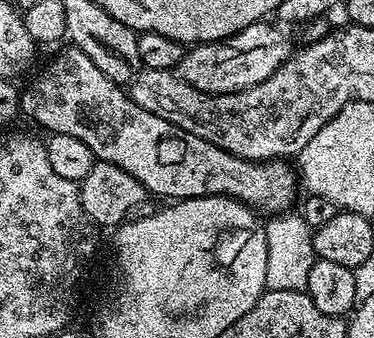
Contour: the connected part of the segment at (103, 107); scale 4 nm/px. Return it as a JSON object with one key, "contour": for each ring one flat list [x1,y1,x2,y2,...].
{"contour":[[71,45,65,48,28,88,20,91,21,112,25,116,28,114,38,126,45,127,45,132,53,135,66,133,70,137,78,137,78,141,86,141,97,160,118,165,118,169,126,169,126,173,130,173,144,186,145,192,165,195,168,201,201,199,203,195,226,195,229,199,238,199,241,203,248,204,260,213,284,213,291,208,288,206,296,195,296,187,298,191,298,175,293,164,292,167,288,164,291,162,280,157,271,161,239,159,236,155,202,141,202,137,186,133,129,99,117,84,105,77,102,69,94,65,94,61,90,61,90,57,86,57,86,53]]}

